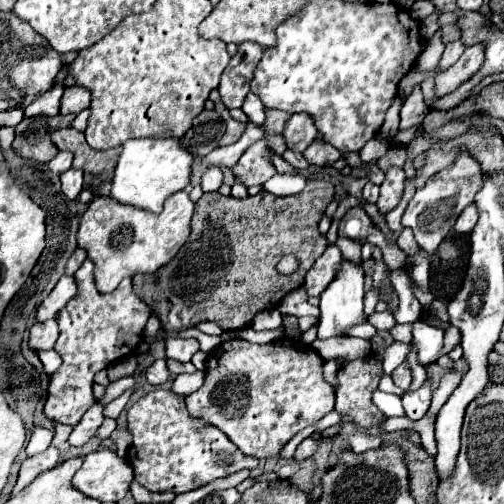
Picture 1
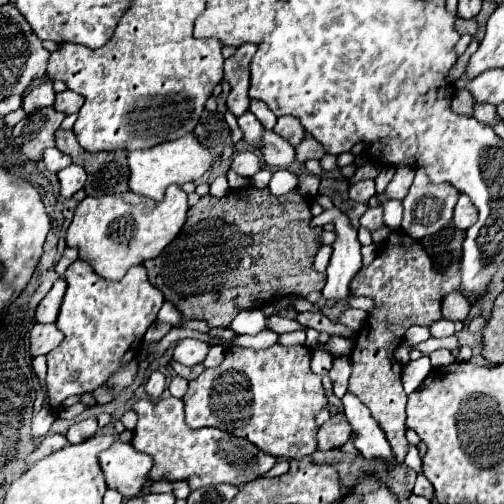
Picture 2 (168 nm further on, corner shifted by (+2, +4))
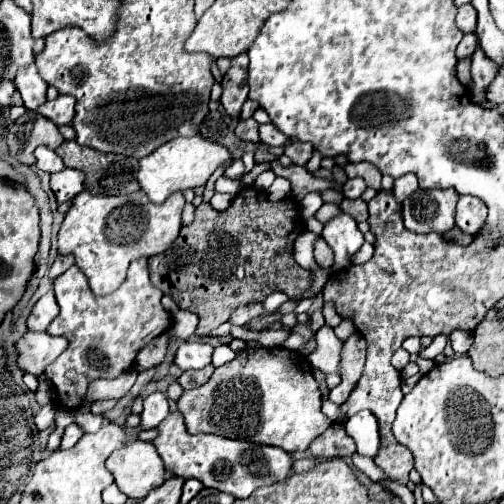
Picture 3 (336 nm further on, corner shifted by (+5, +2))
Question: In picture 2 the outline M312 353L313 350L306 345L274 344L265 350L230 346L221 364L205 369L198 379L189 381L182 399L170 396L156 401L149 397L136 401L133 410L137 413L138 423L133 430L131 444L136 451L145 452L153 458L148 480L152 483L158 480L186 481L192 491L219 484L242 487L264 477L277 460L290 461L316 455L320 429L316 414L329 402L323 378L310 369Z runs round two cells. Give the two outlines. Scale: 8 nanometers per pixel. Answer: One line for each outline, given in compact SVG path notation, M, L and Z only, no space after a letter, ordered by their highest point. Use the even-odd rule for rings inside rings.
M274 344L265 350L228 347L221 364L205 369L198 379L189 381L182 397L186 425L193 429L219 428L252 442L278 460L316 455L320 429L316 414L329 402L323 378L310 369L312 353L306 345Z
M170 396L153 401L147 397L136 401L133 406L138 423L133 430L131 444L136 451L152 456L153 467L148 474L148 480L152 483L158 480L186 481L192 491L219 484L242 487L264 477L277 463L275 456L260 451L252 442L229 432L219 428L193 429L187 426L182 399Z

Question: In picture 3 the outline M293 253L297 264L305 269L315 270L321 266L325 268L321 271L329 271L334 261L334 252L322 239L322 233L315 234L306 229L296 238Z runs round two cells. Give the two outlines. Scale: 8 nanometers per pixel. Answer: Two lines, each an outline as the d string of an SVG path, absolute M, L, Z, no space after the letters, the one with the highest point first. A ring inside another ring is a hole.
M306 229L296 238L293 253L297 264L305 267L305 269L315 270L317 268L314 260L314 247L319 239L322 239L322 233L315 234L315 232L309 232Z
M323 239L317 240L314 247L314 260L317 265L317 268L325 268L321 271L329 271L333 261L334 261L334 252L331 250L331 247L327 245L327 242Z

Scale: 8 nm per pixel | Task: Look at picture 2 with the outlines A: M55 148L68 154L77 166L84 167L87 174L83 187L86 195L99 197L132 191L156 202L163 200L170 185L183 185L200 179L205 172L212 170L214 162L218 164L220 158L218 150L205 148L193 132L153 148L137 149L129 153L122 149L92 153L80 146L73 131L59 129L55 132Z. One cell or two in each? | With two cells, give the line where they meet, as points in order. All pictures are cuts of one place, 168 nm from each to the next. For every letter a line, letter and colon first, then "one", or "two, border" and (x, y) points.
A: two, border (127, 153), (127, 184), (130, 190)

